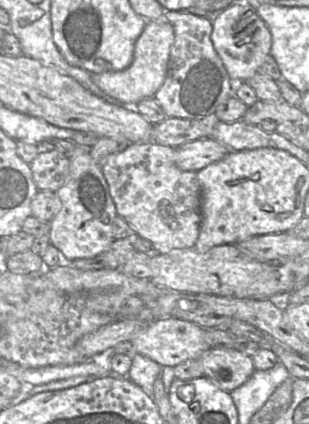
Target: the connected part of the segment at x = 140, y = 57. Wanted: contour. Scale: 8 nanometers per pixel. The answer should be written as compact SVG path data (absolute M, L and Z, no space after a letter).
M165 18L147 20L142 33L135 42L132 63L121 71L92 74L93 82L106 95L124 106L134 106L144 98L153 97L166 78L174 38L174 27L168 20Z

